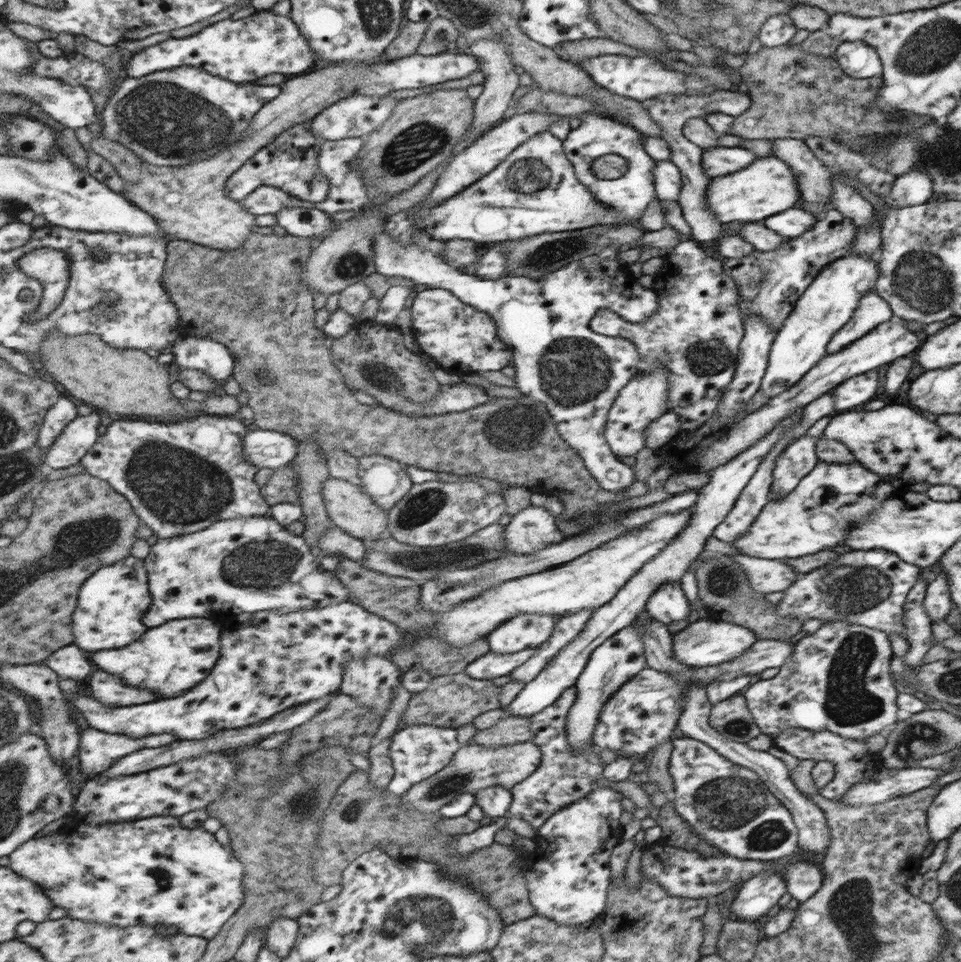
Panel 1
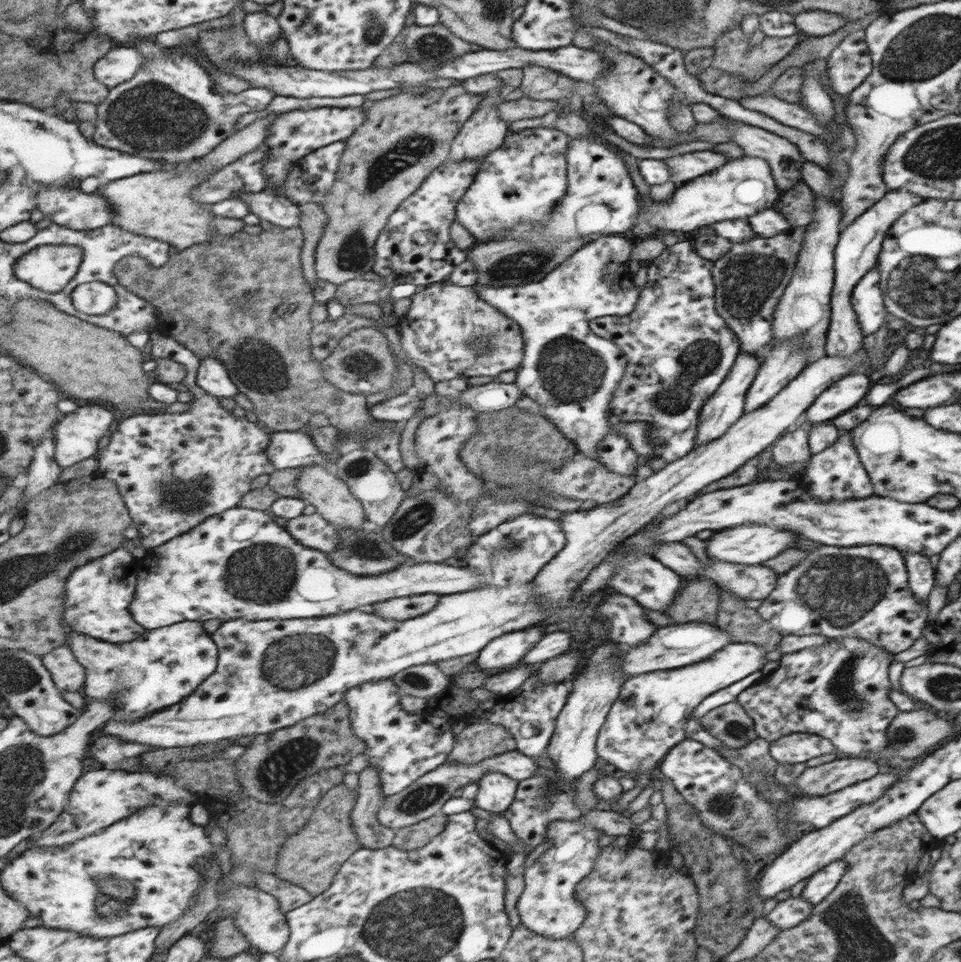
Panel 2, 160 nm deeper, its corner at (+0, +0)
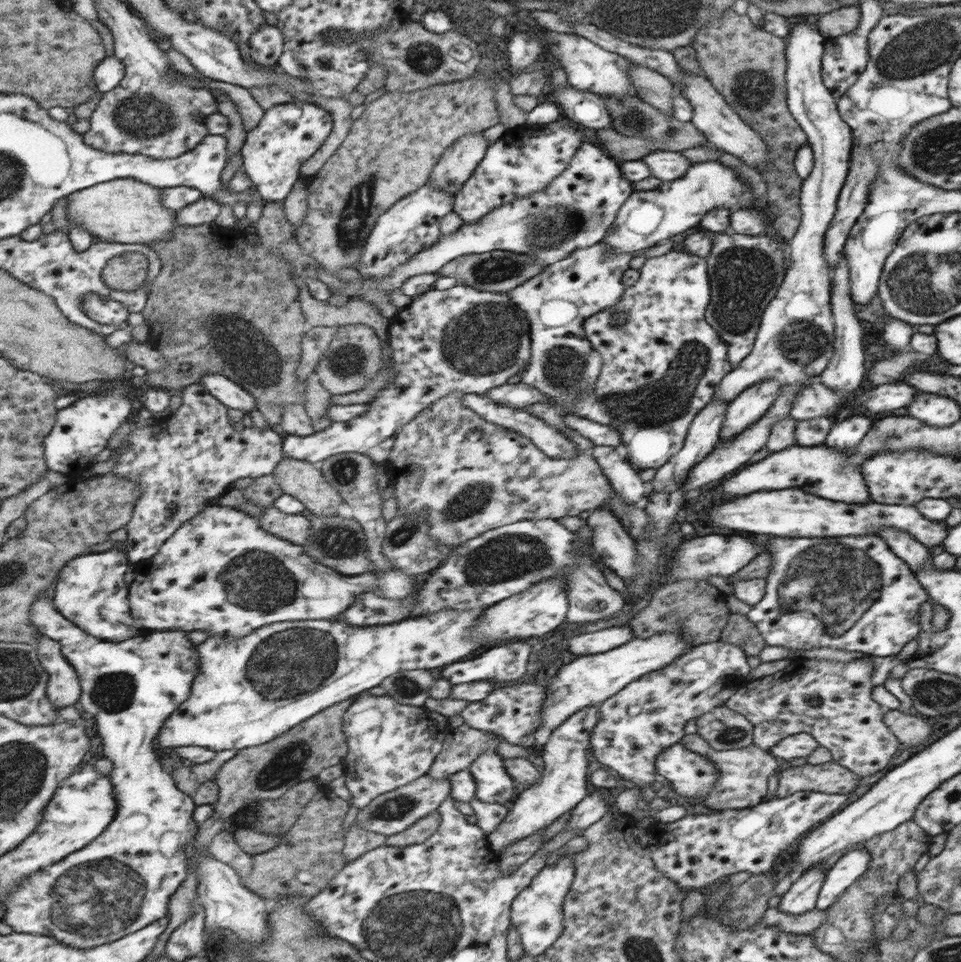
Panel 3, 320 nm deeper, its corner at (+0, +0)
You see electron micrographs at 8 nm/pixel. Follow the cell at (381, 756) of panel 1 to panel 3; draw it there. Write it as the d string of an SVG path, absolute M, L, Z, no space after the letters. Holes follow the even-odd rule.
M354 821L346 833L346 848L344 849L346 862L357 860L366 852L385 846L387 837L385 834L365 830Z

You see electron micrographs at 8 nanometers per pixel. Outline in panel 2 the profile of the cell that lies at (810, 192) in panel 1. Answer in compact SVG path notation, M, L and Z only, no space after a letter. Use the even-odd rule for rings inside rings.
M739 123L734 126L730 141L741 148L743 157L763 159L763 161L767 163L767 167L771 168L770 174L773 175L774 182L777 183L777 187L782 192L791 188L797 181L802 180L802 178L800 178L800 170L804 160L798 148L794 144L791 144L786 138L777 136L759 127Z

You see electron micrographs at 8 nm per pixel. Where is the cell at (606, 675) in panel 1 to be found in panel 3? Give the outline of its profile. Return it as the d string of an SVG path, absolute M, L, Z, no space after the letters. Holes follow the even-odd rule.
M599 704L585 706L580 712L573 714L570 718L568 718L568 720L560 724L558 728L555 728L551 732L549 738L547 739L547 742L539 748L539 751L541 752L542 766L543 766L542 772L540 774L540 779L535 781L533 785L523 790L521 793L519 793L516 796L515 802L512 802L512 805L510 806L509 810L507 809L507 814L501 819L501 822L499 822L499 824L496 826L496 829L494 831L491 831L489 834L487 834L487 838L489 838L490 841L491 850L494 850L494 852L501 853L502 850L504 850L504 847L510 846L512 842L515 842L516 840L522 840L522 838L526 838L526 836L533 836L533 834L535 834L537 830L543 830L543 828L545 828L545 826L549 826L549 824L551 824L551 822L553 822L555 818L559 818L561 814L565 814L567 810L571 810L571 808L573 808L573 806L575 806L575 804L577 804L577 802L579 802L579 800L581 800L581 798L585 796L585 792L587 792L587 790L585 790L585 774L587 774L588 772L587 757L589 756L589 750L588 750L588 754L585 754L585 748L589 748L589 746L587 746L587 744L590 743L589 732L593 732L593 728L598 722L597 719L598 706Z

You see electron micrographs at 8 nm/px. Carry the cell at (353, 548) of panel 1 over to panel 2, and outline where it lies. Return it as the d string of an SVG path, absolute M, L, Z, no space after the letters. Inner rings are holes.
M318 513L292 518L285 528L303 546L322 550L327 554L332 553L343 542L339 537L339 528Z

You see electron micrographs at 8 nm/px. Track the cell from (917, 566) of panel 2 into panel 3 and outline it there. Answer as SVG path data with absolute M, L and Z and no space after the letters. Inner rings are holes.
M881 528L877 532L879 538L887 544L887 547L907 564L907 567L913 572L921 570L923 564L931 559L929 549L921 546L917 540L913 540L907 532L895 530L895 528Z

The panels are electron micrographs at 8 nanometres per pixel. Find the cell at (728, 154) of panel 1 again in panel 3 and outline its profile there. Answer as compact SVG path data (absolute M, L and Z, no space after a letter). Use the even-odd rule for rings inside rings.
M665 150L649 152L640 160L649 169L651 177L665 182L682 177L683 173L693 166L680 152L665 152Z

